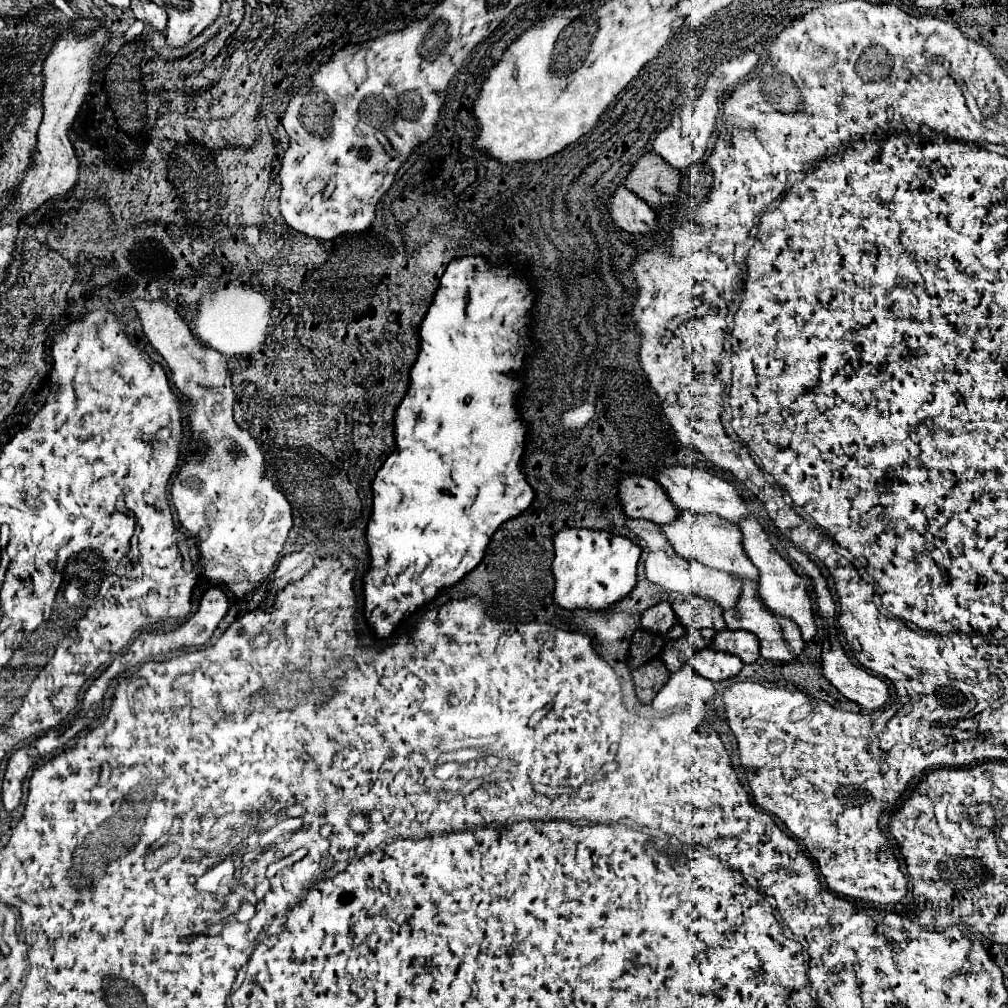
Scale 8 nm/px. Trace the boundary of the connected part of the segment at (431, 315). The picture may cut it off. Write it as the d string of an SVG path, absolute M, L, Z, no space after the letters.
M462 257L454 259L440 279L440 289L434 295L434 301L428 309L420 325L420 353L418 361L412 367L412 381L410 389L396 411L396 451L386 459L382 469L376 473L372 491L374 491L374 507L372 517L366 527L366 543L370 549L370 567L364 575L364 617L378 639L388 639L412 613L422 609L424 605L432 603L442 589L456 585L466 573L470 573L484 557L486 547L490 543L492 533L508 519L520 515L528 509L534 499L532 487L526 483L520 459L524 453L526 441L526 427L522 427L522 419L518 419L518 409L514 407L514 399L518 399L522 381L508 377L510 371L520 371L522 359L526 353L534 351L532 341L528 339L528 321L530 321L530 307L534 301L534 291L526 285L526 277L522 271L490 271L482 257Z

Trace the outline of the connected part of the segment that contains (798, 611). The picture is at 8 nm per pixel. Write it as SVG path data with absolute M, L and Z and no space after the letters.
M742 517L738 521L738 527L740 527L740 533L742 533L742 547L744 547L744 553L748 555L748 559L758 567L758 573L760 573L760 579L758 579L758 599L760 603L774 615L780 615L780 617L788 617L792 619L800 631L802 631L802 637L804 641L812 641L814 633L816 633L816 623L814 623L814 613L812 613L812 601L808 597L808 591L806 591L806 579L800 577L788 561L784 561L770 545L768 541L768 535L762 531L760 523L756 521L756 517Z

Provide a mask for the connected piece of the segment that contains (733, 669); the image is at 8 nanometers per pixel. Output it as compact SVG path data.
M700 651L692 659L692 667L706 679L710 681L726 681L732 679L740 673L742 663L734 659L734 655L722 655L722 653L710 653L710 651Z

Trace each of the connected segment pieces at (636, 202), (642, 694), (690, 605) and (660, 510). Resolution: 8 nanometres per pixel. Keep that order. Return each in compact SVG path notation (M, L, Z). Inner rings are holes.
M618 185L610 197L610 217L618 227L634 235L656 229L656 213L652 207L624 185Z
M654 659L638 669L632 669L632 679L634 679L638 701L644 705L650 705L656 693L666 685L668 677L670 677L670 671L660 659Z
M688 597L684 601L674 601L672 609L676 617L694 631L700 631L706 627L714 631L726 629L726 623L722 623L722 607L718 607L716 603L706 603L706 599Z
M620 475L618 479L618 499L628 517L662 525L678 515L678 509L654 479L642 475Z

